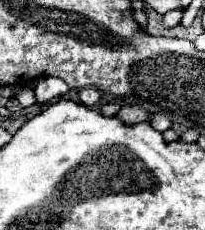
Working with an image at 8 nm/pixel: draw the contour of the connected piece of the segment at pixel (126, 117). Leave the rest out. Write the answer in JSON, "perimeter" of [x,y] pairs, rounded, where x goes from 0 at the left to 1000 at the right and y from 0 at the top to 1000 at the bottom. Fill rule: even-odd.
{"perimeter":[[[595,461],[576,504],[585,504],[585,522],[605,539],[673,539],[673,530],[712,522],[722,487],[702,470],[683,470],[683,461]]]}

